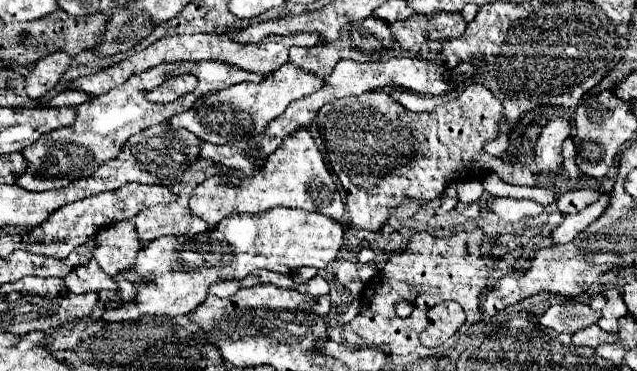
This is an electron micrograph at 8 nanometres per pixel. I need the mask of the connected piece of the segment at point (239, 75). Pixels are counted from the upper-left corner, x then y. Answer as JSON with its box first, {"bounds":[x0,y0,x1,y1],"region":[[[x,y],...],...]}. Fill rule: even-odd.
{"bounds":[17,61,263,191],"region":[[[221,61],[163,63],[161,67],[153,67],[153,69],[149,69],[149,71],[143,71],[141,75],[133,75],[133,79],[127,79],[125,83],[121,83],[121,87],[115,87],[113,91],[109,91],[109,93],[105,93],[105,95],[101,95],[101,97],[93,97],[93,99],[89,99],[89,101],[77,105],[77,107],[75,107],[77,119],[75,119],[73,125],[63,127],[63,129],[57,129],[57,131],[51,131],[51,133],[43,135],[37,143],[25,147],[25,151],[21,151],[21,155],[23,155],[25,161],[27,161],[27,169],[17,177],[17,185],[23,187],[23,189],[27,189],[27,191],[63,189],[63,187],[67,187],[69,183],[73,183],[73,181],[77,181],[77,179],[83,179],[83,177],[93,175],[95,169],[97,169],[101,163],[113,159],[113,157],[121,151],[123,143],[125,143],[131,135],[143,131],[143,129],[147,129],[147,127],[151,127],[151,125],[165,123],[171,115],[181,113],[181,111],[193,107],[193,103],[199,101],[207,91],[213,91],[213,89],[215,89],[215,91],[227,89],[227,87],[231,87],[231,85],[235,85],[235,83],[243,83],[243,81],[255,81],[255,83],[257,83],[257,81],[261,81],[261,79],[263,79],[261,75],[247,73],[247,71],[239,69],[239,67],[233,67],[233,65],[227,65],[227,63],[221,63]],[[181,73],[191,73],[191,75],[195,75],[195,77],[199,79],[199,85],[197,85],[197,89],[195,89],[193,93],[187,93],[187,95],[183,95],[179,101],[165,103],[165,105],[149,103],[149,101],[143,97],[143,91],[145,91],[145,89],[153,89],[153,87],[157,87],[159,83],[163,83],[165,79],[169,79],[169,77],[173,77],[173,75],[181,75]]]}

